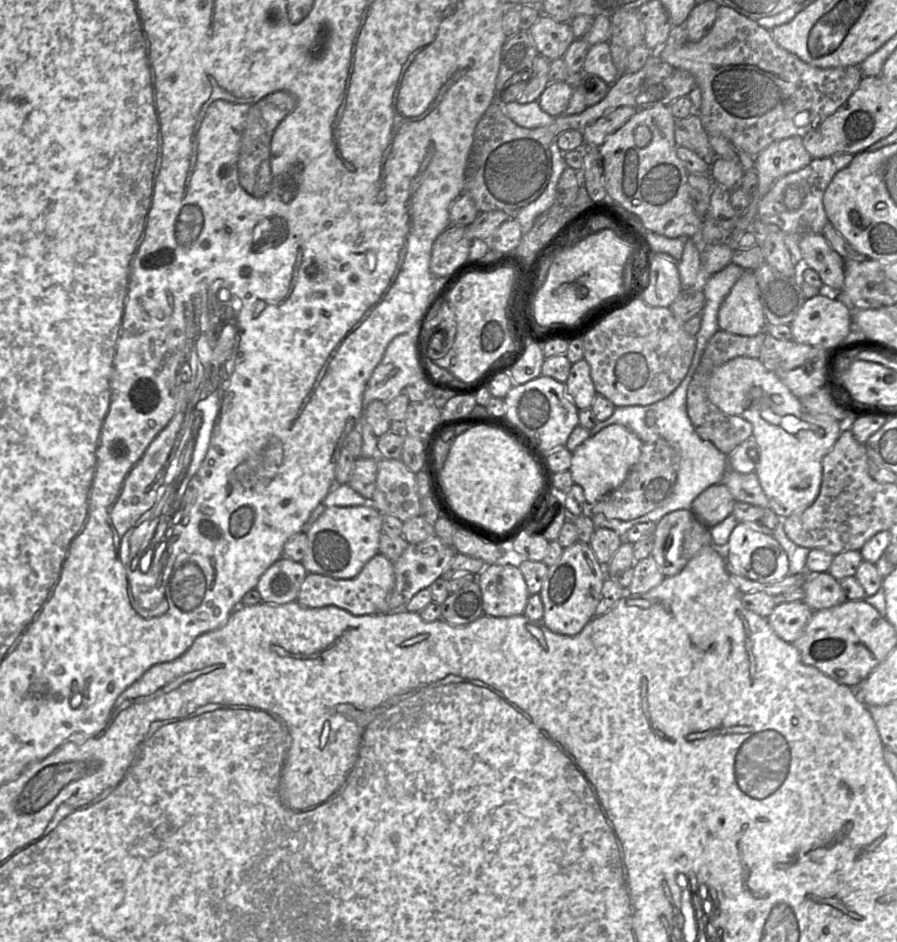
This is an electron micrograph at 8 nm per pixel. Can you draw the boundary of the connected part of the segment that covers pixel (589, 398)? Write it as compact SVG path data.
M585 359L572 364L565 385L578 410L591 408L597 393L591 378L590 366Z

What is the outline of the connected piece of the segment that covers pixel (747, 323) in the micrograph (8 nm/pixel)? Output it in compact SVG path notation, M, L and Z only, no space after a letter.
M745 271L718 311L719 329L735 335L755 336L767 325L760 289L752 271Z

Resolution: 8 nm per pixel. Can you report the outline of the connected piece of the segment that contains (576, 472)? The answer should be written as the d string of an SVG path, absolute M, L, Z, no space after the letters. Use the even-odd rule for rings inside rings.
M612 424L584 440L573 452L569 471L573 482L582 487L588 505L620 486L638 461L643 442L621 424Z

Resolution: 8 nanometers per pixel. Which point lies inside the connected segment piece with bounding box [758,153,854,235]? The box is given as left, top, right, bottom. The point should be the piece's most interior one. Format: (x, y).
(794, 203)

